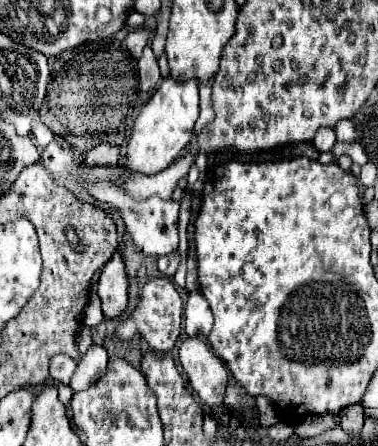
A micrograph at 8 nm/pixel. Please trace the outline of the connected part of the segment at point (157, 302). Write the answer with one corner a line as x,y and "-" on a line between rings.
166,277
150,279
138,293
138,303
132,315
120,317
116,323
116,337
120,341
132,341
136,335
144,337
154,353
168,353
180,336
183,323
183,300
174,287
174,283

